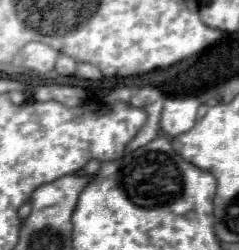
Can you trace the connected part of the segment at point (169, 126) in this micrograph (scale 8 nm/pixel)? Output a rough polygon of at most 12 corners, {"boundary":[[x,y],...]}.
{"boundary":[[197,96],[167,98],[163,134],[189,132],[197,118]]}

